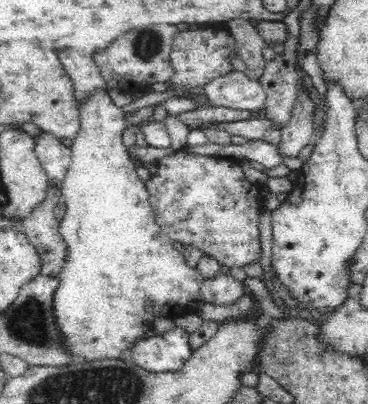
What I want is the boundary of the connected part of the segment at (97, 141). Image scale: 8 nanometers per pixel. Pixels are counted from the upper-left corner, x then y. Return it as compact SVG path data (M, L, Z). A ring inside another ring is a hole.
M95 90L89 96L86 96L79 104L80 127L76 132L75 138L70 146L72 152L72 161L69 170L61 182L61 199L66 204L65 215L63 220L59 222L59 231L65 242L67 243L67 257L63 262L63 268L57 276L59 286L54 292L54 312L55 323L59 326L59 331L63 332L66 340L66 346L69 351L73 351L73 358L81 358L85 360L103 360L105 358L119 358L121 352L125 349L133 348L135 342L141 340L144 332L153 328L153 319L157 316L165 316L165 318L175 318L183 313L195 313L201 303L205 303L202 299L200 291L201 281L204 279L201 271L191 268L185 262L181 251L177 251L173 247L173 241L165 232L157 225L155 215L152 213L150 205L150 196L145 182L135 173L135 163L129 159L126 144L122 141L123 130L127 127L124 112L119 106L113 104L111 95L108 90Z

